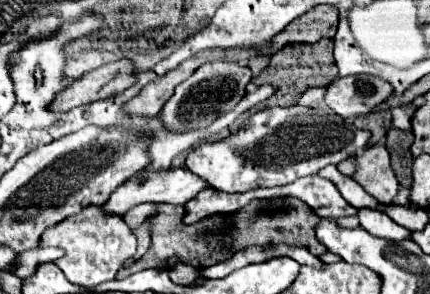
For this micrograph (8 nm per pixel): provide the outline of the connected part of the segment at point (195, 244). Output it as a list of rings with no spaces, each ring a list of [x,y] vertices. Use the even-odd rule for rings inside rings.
[[[286,198],[282,200],[284,208],[278,208],[274,200],[252,200],[246,204],[246,208],[232,212],[232,214],[218,214],[202,218],[196,224],[184,224],[182,214],[186,210],[182,206],[172,204],[158,204],[158,212],[152,218],[152,242],[148,252],[138,258],[134,264],[118,270],[116,278],[126,278],[134,272],[146,270],[146,268],[160,268],[160,270],[172,270],[176,264],[188,264],[198,270],[208,268],[212,264],[228,260],[228,256],[236,254],[238,250],[246,246],[262,246],[270,248],[276,244],[288,244],[288,246],[302,246],[308,248],[314,256],[322,256],[328,252],[328,248],[322,248],[318,240],[314,238],[314,224],[318,224],[318,214],[302,200],[298,198]],[[208,232],[212,240],[204,240],[202,234]]]

